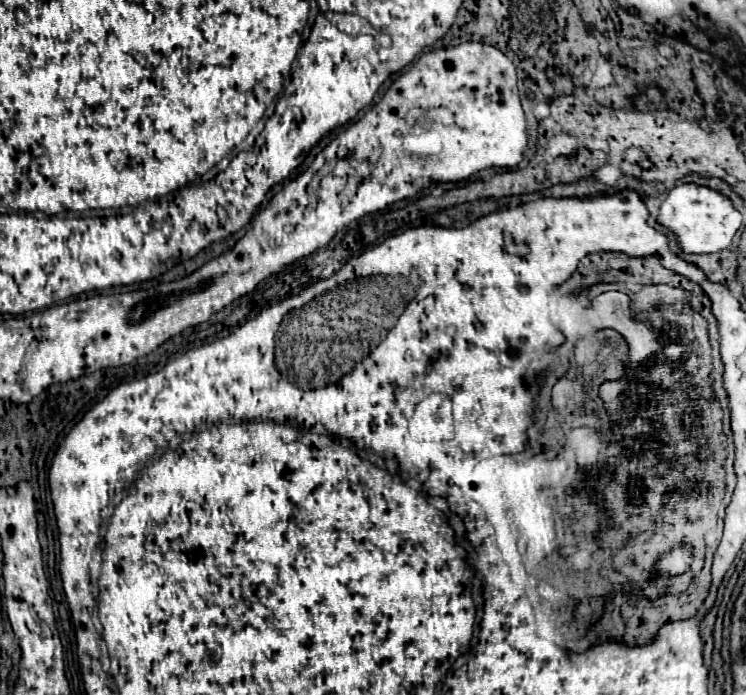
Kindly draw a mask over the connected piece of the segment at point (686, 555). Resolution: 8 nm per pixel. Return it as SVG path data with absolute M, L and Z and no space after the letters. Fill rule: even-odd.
M682 547L674 549L672 553L666 553L658 561L658 571L662 575L680 575L684 573L692 563L692 547Z

